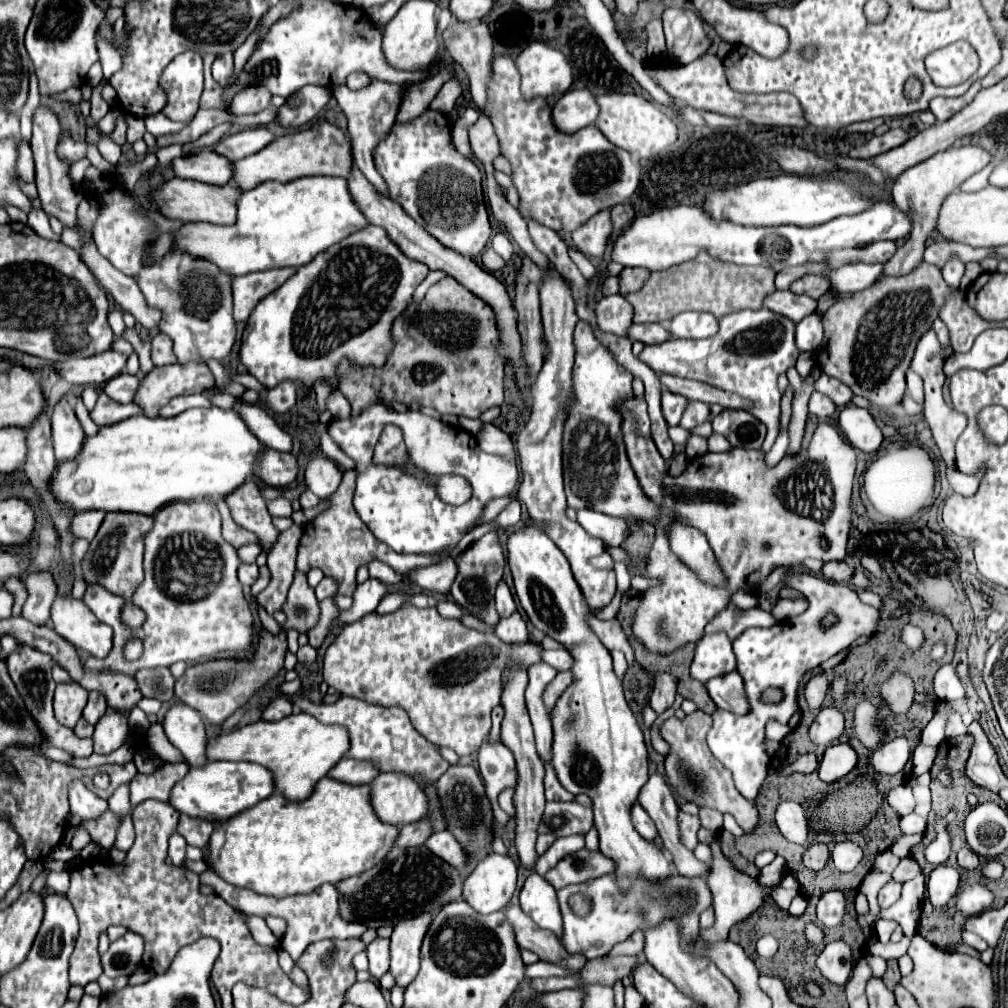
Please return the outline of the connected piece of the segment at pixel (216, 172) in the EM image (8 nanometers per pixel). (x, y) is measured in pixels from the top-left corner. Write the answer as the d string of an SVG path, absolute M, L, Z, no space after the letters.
M203 148L185 158L175 158L171 162L171 170L177 178L189 178L215 186L225 186L233 178L231 162L223 156L217 156L211 148Z

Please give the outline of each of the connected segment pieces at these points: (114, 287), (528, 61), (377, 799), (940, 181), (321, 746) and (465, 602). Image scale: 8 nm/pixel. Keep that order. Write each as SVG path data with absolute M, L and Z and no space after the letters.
M93 242L83 244L83 262L95 274L97 282L115 298L115 302L123 310L131 312L143 328L157 330L161 312L155 308L149 308L149 304L145 304L145 296L141 296L137 282L131 276L113 268L113 264L109 264L109 260L105 260L97 252L97 246Z
M533 42L529 44L517 58L517 70L521 74L521 94L525 96L525 100L533 100L537 96L541 98L555 98L559 94L565 94L573 82L573 72L571 66L567 62L567 58L557 50L551 48L543 42Z
M379 774L369 784L369 790L373 812L385 824L411 824L427 812L425 792L407 774Z
M961 146L961 148L949 148L945 152L939 152L931 158L927 158L921 164L915 164L913 168L907 168L903 174L899 174L893 182L893 202L897 204L897 208L901 208L903 212L909 212L909 218L913 220L913 228L909 234L909 240L899 246L899 250L895 252L895 256L883 264L883 272L881 276L905 276L909 274L913 268L917 268L917 264L923 262L923 250L925 250L925 240L927 236L933 232L935 228L935 220L937 220L937 212L941 208L941 200L959 188L961 182L965 182L969 176L973 176L975 172L983 170L991 160L991 154L979 146Z
M299 712L285 716L277 722L253 722L235 728L227 734L207 740L209 760L231 760L231 762L255 762L271 768L273 780L277 780L277 792L287 800L305 800L315 784L327 776L327 772L343 758L349 750L349 734L343 726L327 726L317 722L311 714Z
M489 532L485 536L481 536L459 560L459 572L457 578L453 582L451 588L451 596L453 600L469 614L473 614L475 618L483 620L489 626L495 626L499 622L499 614L495 610L493 604L493 596L495 596L495 588L497 582L503 578L503 564L505 564L505 556L503 556L503 548L499 546L499 536L497 532Z

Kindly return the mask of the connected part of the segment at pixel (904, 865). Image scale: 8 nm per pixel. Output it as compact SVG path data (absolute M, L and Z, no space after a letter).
M907 856L907 858L901 858L901 862L899 862L897 870L895 870L891 876L903 884L903 882L907 882L907 880L915 878L919 872L921 872L919 864L917 864L911 856Z

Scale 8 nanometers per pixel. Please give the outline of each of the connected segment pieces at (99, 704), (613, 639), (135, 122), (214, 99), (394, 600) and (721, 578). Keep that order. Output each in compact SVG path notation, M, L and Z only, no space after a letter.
M89 692L89 702L83 710L83 716L91 722L97 724L97 720L107 712L107 704L105 704L105 696L101 696L101 692Z
M596 615L589 616L589 628L593 628L593 632L599 636L601 644L607 650L619 650L625 654L629 666L635 664L635 652L633 646L629 642L629 638L623 634L623 628L619 622L603 622Z
M125 114L125 122L127 122L127 142L129 142L129 144L133 144L135 140L143 138L143 134L145 134L143 118L137 118L137 116L129 116L129 114Z
M205 68L205 92L201 96L201 108L221 108L221 86L213 80L211 70Z
M391 592L391 594L387 594L383 600L381 600L381 604L377 606L377 614L391 614L391 612L395 612L403 602L407 600L407 596L403 594L403 592Z
M673 520L665 532L669 532L669 544L679 560L697 572L705 584L725 586L725 574L721 572L721 566L717 564L717 558L713 556L705 536L697 528L677 524L677 520Z

